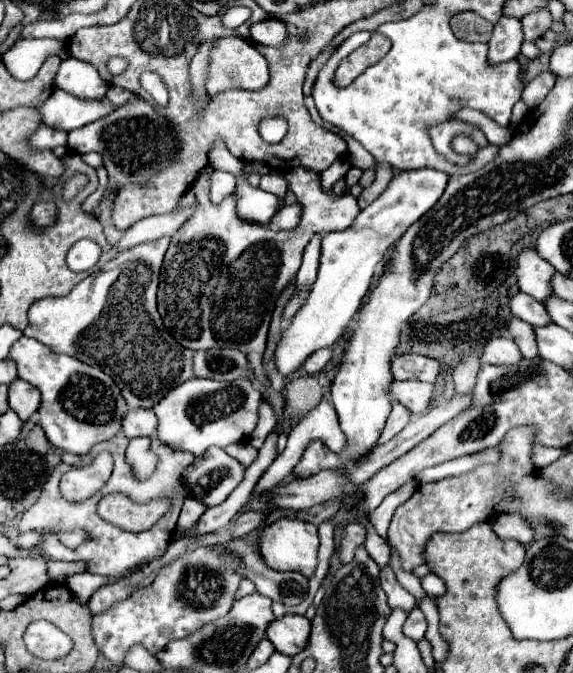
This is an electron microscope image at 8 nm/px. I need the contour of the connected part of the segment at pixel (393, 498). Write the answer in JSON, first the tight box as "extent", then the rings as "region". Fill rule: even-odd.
{"extent":[370,479,418,543],"region":[[[410,479],[410,481],[404,483],[398,491],[390,493],[390,495],[380,503],[380,507],[370,513],[370,523],[372,523],[374,529],[382,535],[382,539],[386,539],[386,543],[388,543],[388,525],[390,525],[390,519],[392,519],[396,507],[402,505],[402,503],[416,491],[416,487],[418,487],[416,479]]]}

